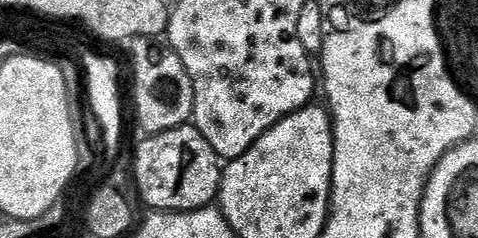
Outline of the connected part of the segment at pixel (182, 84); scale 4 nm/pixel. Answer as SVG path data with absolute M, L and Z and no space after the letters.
M136 36L128 41L129 60L133 63L133 108L141 123L142 133L152 134L163 130L175 130L193 119L195 90L187 74L187 66L170 48L157 38Z

